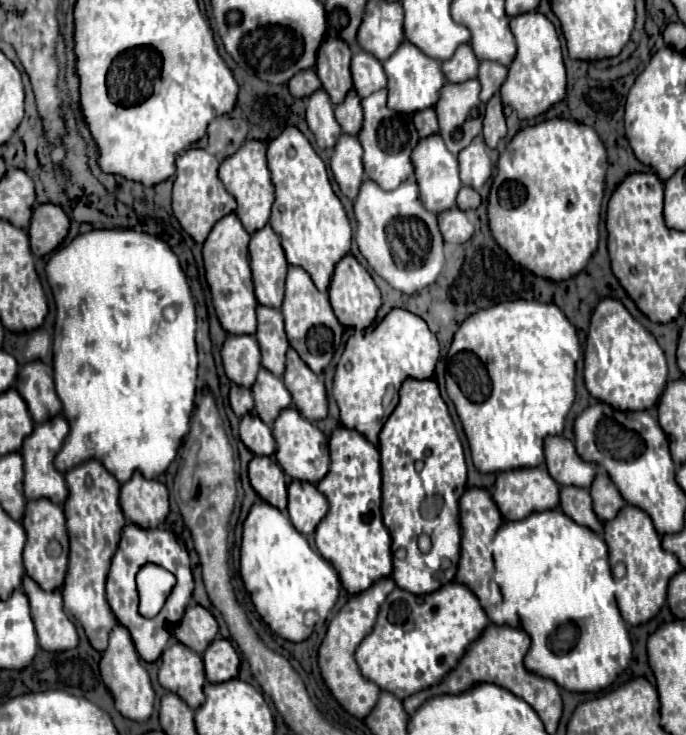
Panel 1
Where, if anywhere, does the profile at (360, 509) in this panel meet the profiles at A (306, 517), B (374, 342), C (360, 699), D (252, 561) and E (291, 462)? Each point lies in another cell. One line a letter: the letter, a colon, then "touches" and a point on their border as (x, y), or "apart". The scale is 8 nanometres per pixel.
A: touches (327, 508)
B: touches (359, 433)
C: touches (368, 586)
D: touches (329, 563)
E: touches (329, 461)

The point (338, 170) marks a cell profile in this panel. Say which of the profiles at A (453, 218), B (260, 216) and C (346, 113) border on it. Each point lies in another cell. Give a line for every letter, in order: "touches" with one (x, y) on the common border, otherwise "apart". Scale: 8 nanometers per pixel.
A: apart
B: apart
C: touches (350, 134)

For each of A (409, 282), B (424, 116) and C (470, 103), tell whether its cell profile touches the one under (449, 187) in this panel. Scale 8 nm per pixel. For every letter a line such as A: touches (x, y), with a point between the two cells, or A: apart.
A: touches (419, 198)
B: touches (428, 135)
C: touches (445, 145)

